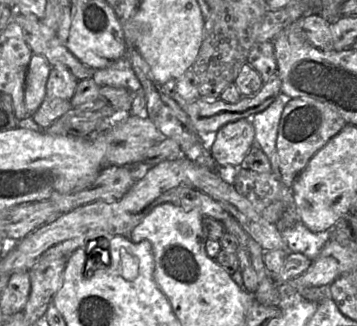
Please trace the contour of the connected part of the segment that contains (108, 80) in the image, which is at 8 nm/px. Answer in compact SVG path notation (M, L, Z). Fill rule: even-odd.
M127 50L126 54L123 57L117 59L108 67L96 70L92 78L96 82L96 84L99 85L100 87L111 86L114 88L125 88L133 93L137 92L140 89L143 89L142 84L137 78L132 68L132 65L130 64L130 61L127 57Z

